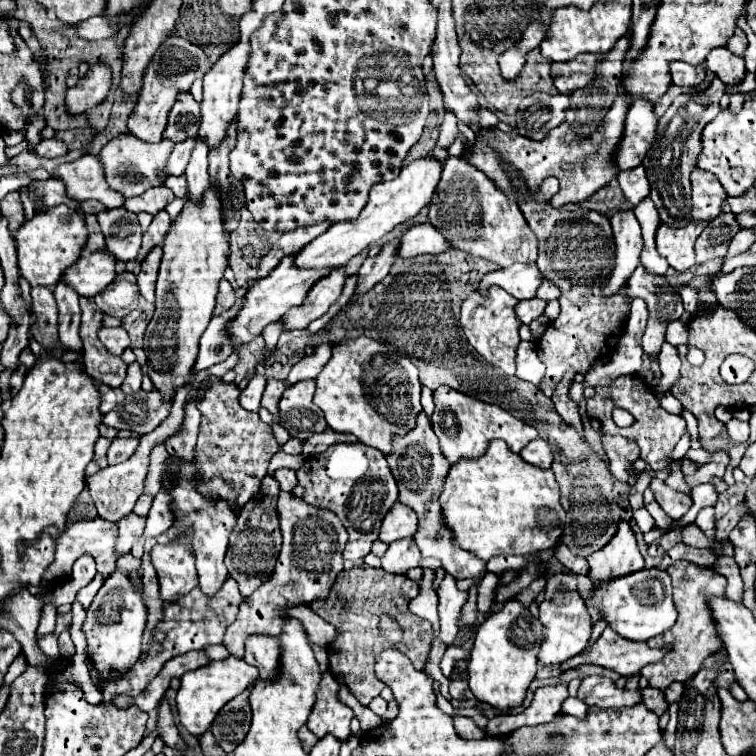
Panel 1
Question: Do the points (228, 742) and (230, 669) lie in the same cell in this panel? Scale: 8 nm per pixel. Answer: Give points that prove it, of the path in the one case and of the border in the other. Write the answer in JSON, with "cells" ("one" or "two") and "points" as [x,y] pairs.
{"cells":"two","points":[[210,730],[220,709],[223,709],[224,705],[228,704],[228,701],[239,696],[240,693],[243,693],[248,688]]}

